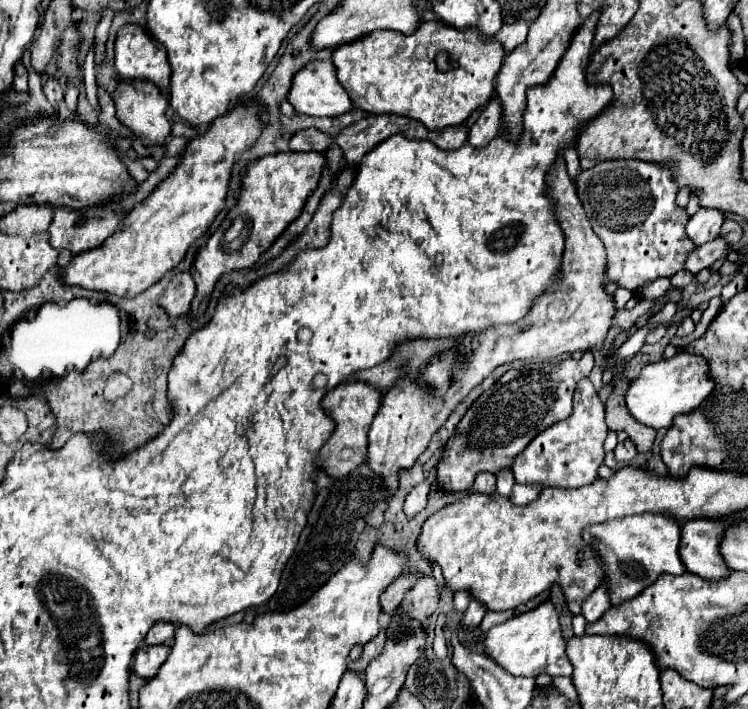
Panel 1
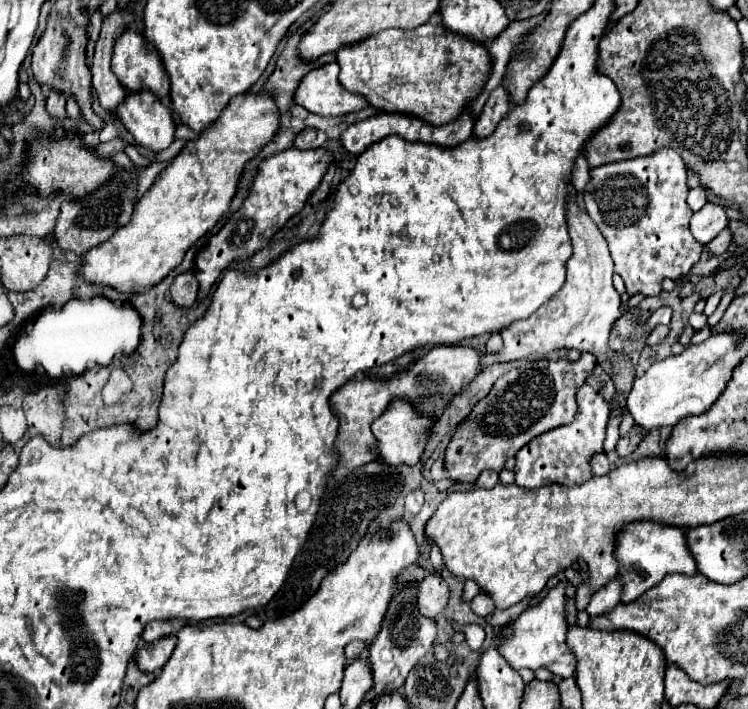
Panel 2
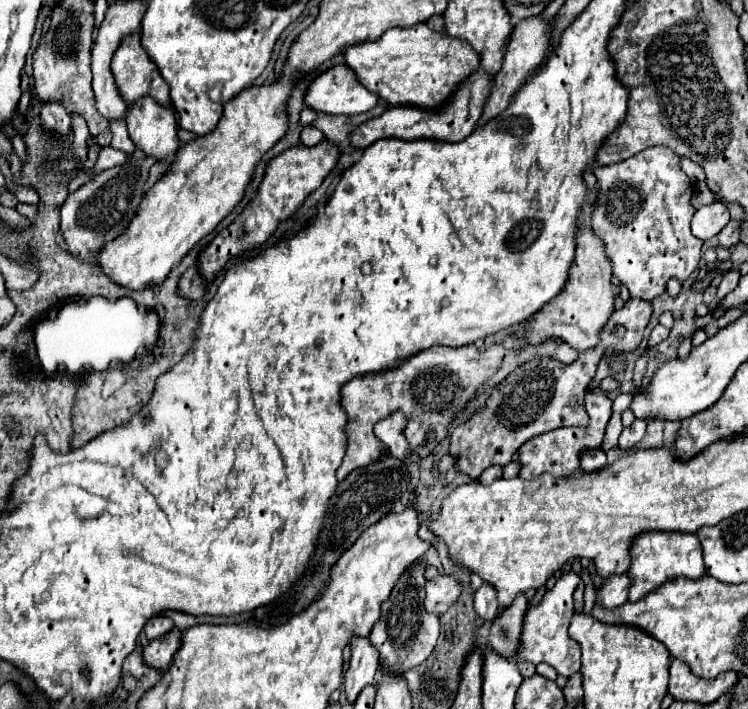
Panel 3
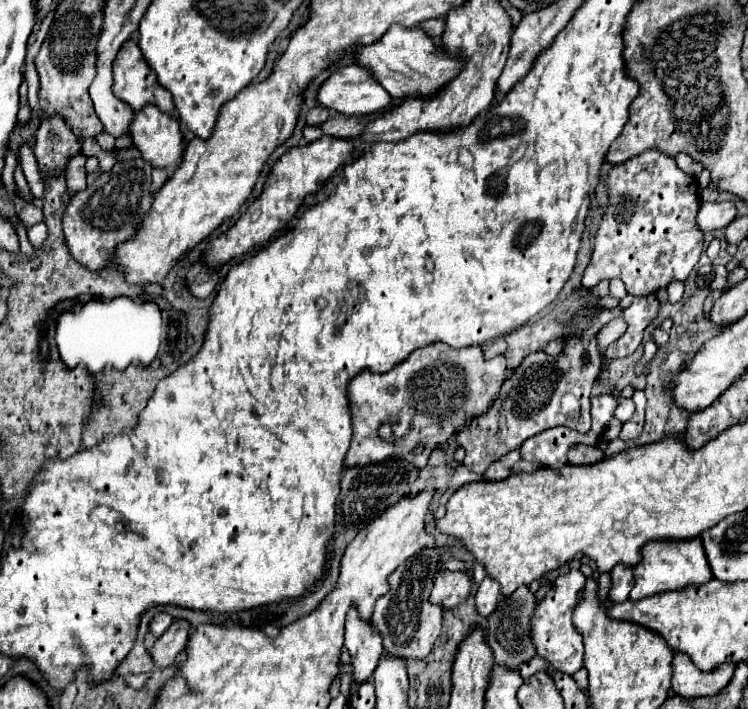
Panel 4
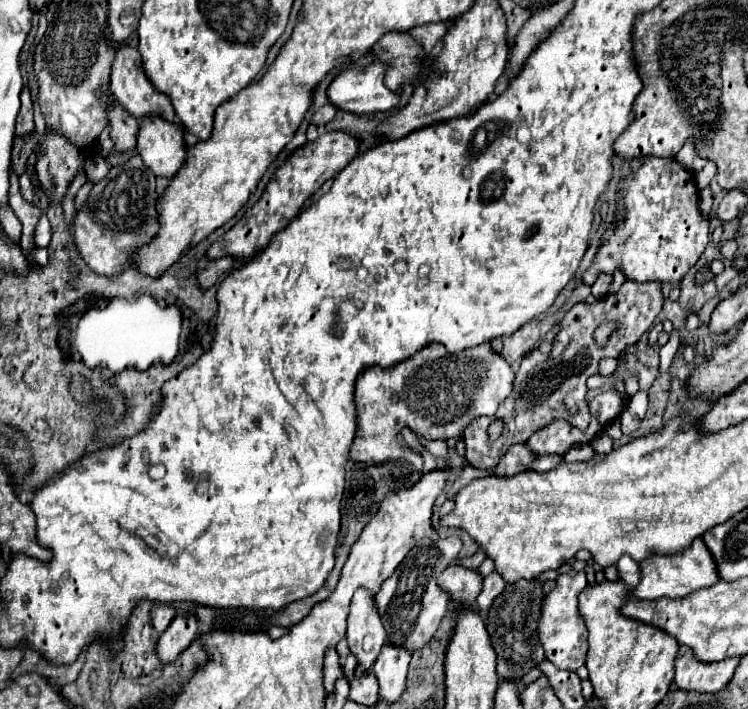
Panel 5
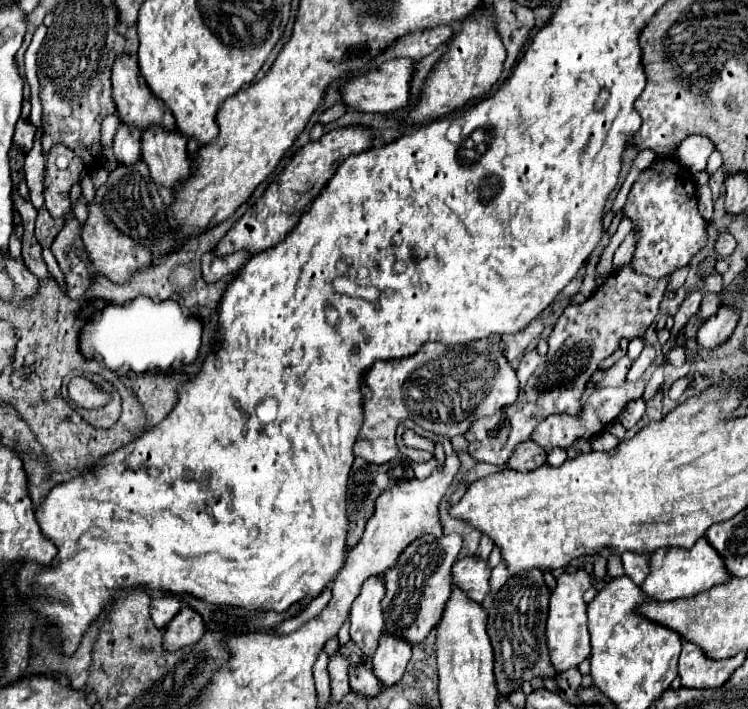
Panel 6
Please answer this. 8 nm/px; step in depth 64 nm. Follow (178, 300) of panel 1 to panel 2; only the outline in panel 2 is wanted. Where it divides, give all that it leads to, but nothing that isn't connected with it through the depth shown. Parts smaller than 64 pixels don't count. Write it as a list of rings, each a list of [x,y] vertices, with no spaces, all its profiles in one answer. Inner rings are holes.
[[[192,270],[182,272],[174,278],[170,288],[170,298],[176,306],[192,306],[198,298],[198,280]]]

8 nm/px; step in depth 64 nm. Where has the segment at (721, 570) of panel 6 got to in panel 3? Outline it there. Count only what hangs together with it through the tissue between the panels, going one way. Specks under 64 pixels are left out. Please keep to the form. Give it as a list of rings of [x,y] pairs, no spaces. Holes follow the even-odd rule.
[[[648,532],[648,534],[640,536],[640,540],[636,540],[636,544],[632,546],[632,564],[630,564],[628,576],[632,582],[630,592],[628,592],[630,602],[638,602],[646,594],[660,588],[662,584],[676,580],[680,576],[688,578],[688,580],[700,580],[702,576],[706,576],[706,566],[704,566],[698,536],[678,534],[678,532],[668,532],[668,534],[666,532],[662,532],[662,534]]]

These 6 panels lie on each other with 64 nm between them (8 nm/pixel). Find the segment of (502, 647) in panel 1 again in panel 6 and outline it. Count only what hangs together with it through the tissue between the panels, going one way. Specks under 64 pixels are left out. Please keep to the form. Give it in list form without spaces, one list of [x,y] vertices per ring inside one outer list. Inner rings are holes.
[[[586,570],[566,572],[558,578],[558,586],[550,596],[550,612],[546,622],[546,640],[552,656],[552,664],[558,672],[564,672],[572,666],[578,666],[590,652],[590,632],[586,626],[586,602],[584,592],[590,590],[592,576]]]

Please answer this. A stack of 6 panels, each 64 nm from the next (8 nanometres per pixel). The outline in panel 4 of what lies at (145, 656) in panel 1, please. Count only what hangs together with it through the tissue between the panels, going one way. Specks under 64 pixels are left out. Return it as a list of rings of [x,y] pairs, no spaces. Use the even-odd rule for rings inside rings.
[[[174,620],[172,626],[150,648],[154,662],[162,668],[172,666],[176,662],[178,654],[182,654],[186,650],[190,630],[192,630],[192,626],[188,620]]]

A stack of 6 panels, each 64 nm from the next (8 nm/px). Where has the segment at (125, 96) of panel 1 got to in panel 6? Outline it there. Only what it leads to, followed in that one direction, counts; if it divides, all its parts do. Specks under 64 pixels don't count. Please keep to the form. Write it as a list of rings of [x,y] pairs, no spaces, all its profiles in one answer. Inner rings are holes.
[[[160,128],[142,134],[142,160],[148,164],[150,174],[158,186],[168,186],[170,190],[174,190],[174,186],[188,180],[190,158],[186,152],[186,142],[188,140],[180,132],[160,132]]]

